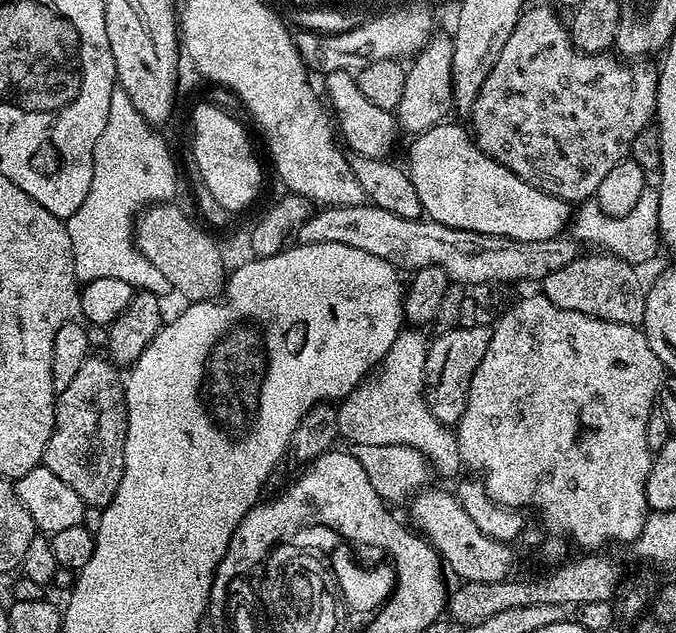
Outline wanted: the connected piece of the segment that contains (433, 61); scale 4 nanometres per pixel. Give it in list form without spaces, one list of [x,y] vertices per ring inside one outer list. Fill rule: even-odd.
[[[433,35],[406,68],[406,86],[402,102],[394,109],[397,125],[408,134],[419,134],[445,119],[452,107],[452,36]],[[412,64],[412,65],[411,65]]]

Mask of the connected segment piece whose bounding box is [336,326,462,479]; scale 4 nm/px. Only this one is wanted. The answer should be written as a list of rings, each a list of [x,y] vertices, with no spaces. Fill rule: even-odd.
[[[403,327],[394,340],[378,376],[363,389],[345,397],[339,403],[336,414],[337,433],[349,443],[358,445],[402,445],[418,450],[427,458],[437,475],[450,479],[461,471],[461,456],[453,429],[438,422],[425,401],[425,366],[428,353],[428,338],[419,327]]]

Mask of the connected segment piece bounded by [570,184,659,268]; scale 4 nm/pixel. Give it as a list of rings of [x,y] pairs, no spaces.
[[[655,185],[645,186],[637,205],[629,214],[622,216],[606,214],[595,200],[583,201],[573,213],[570,222],[571,237],[582,244],[597,243],[609,255],[616,256],[635,268],[640,268],[642,264],[652,261],[656,256],[656,244],[659,241],[658,196],[659,189]]]

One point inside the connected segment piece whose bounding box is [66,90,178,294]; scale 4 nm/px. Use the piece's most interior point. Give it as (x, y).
(132, 168)

